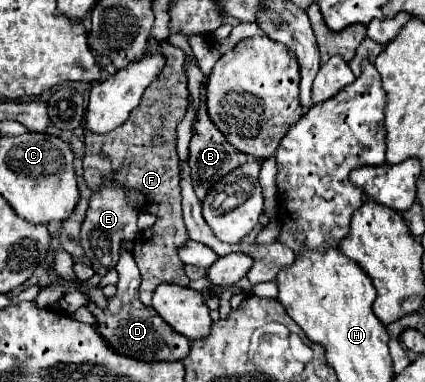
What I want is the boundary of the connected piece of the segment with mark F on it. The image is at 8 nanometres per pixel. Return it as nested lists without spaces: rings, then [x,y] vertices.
[[[168,41],[160,43],[160,53],[166,65],[158,77],[146,87],[140,105],[130,113],[128,121],[110,133],[98,135],[86,131],[86,155],[84,155],[84,179],[94,191],[102,185],[102,179],[114,179],[128,189],[128,199],[140,211],[152,211],[158,215],[154,227],[140,231],[134,239],[132,255],[142,275],[140,301],[150,307],[154,289],[162,283],[174,283],[188,287],[190,279],[184,273],[182,261],[176,257],[176,249],[186,243],[186,227],[180,207],[180,175],[176,155],[176,127],[188,107],[188,81],[184,73],[184,51]]]

